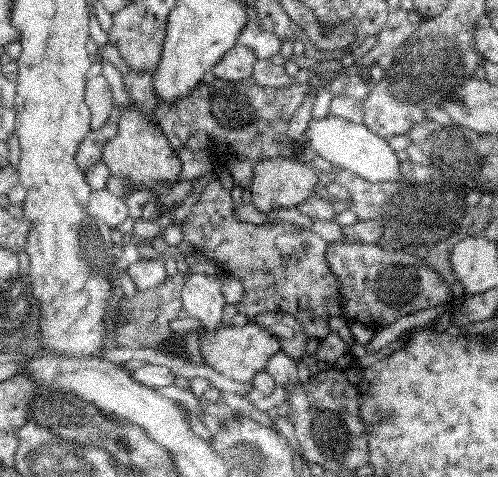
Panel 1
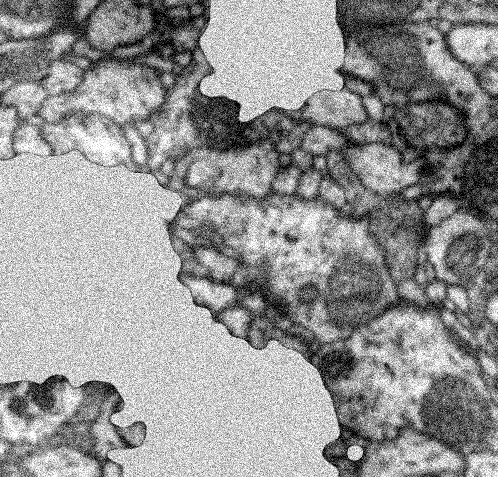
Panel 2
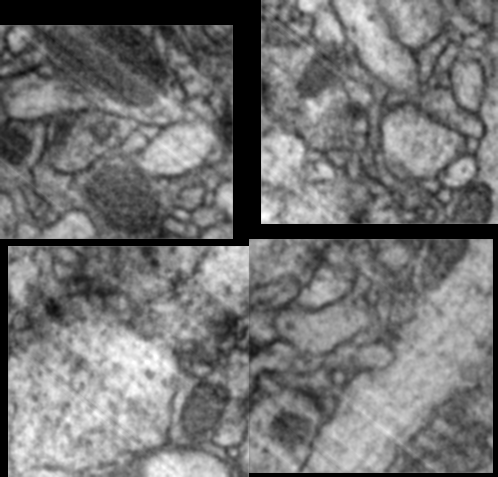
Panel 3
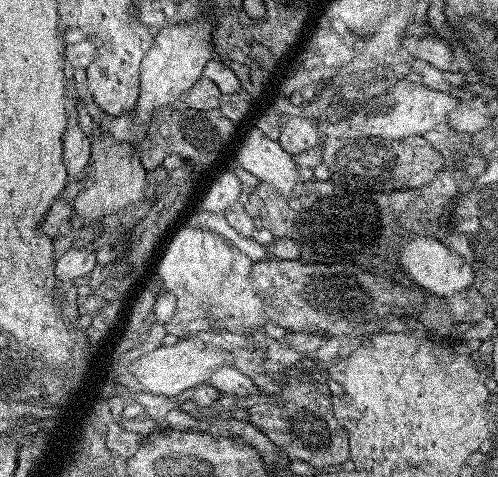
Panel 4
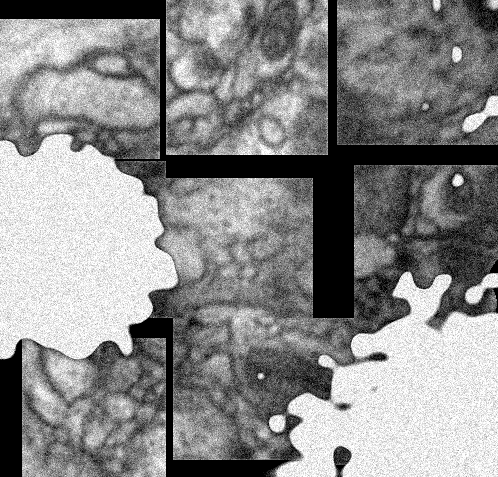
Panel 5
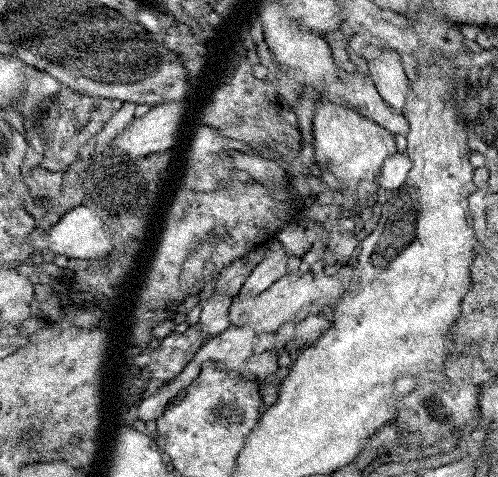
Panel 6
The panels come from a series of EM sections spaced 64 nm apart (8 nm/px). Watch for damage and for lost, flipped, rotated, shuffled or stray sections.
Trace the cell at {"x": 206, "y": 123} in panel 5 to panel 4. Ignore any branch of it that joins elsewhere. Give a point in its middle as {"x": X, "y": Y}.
{"x": 228, "y": 381}

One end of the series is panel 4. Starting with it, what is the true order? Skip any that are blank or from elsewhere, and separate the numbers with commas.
4, 1, 3, 6, 5, 2

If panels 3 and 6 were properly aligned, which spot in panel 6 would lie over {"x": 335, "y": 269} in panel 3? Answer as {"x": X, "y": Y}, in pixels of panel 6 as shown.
{"x": 286, "y": 248}

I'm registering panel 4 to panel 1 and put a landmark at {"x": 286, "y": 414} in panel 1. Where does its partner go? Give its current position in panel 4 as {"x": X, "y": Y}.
{"x": 245, "y": 417}

